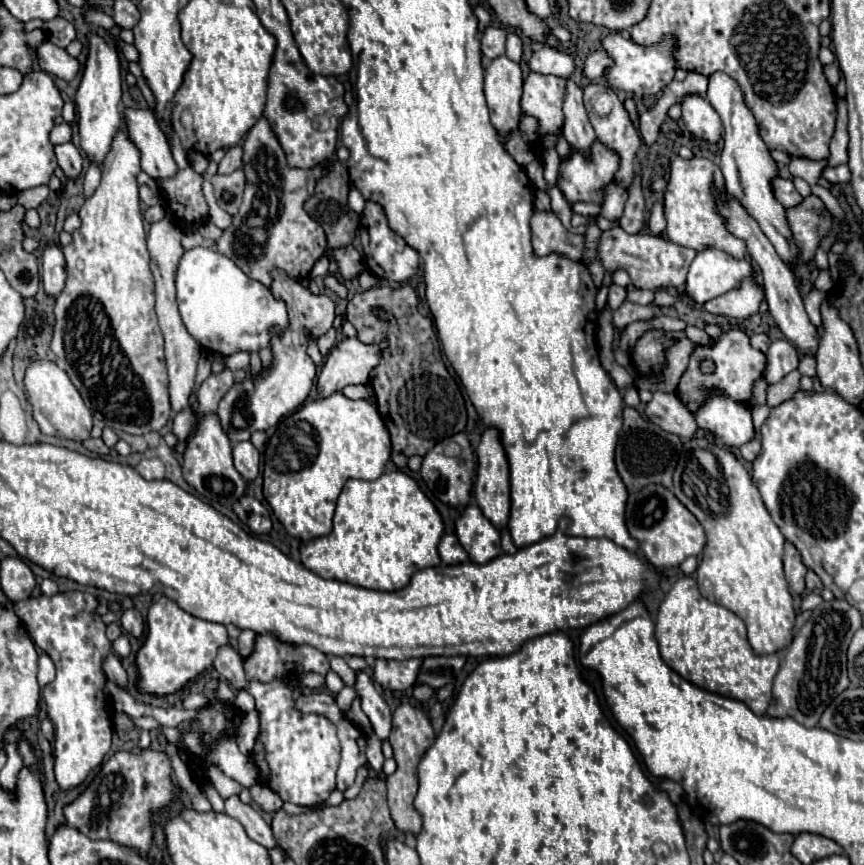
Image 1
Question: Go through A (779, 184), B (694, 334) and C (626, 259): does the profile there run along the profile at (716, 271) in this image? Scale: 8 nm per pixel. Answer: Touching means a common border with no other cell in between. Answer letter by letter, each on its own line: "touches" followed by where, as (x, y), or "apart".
A: apart
B: apart
C: touches (689, 267)

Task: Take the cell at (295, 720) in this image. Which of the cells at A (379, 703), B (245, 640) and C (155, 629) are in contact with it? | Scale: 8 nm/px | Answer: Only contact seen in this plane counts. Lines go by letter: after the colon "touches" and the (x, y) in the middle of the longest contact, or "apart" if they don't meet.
A: apart
B: touches (237, 650)
C: touches (217, 652)

